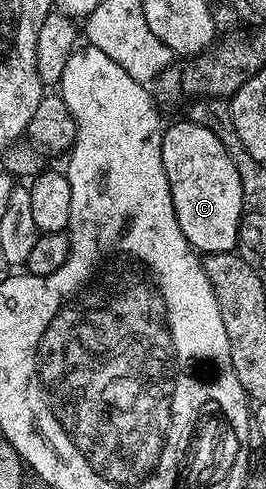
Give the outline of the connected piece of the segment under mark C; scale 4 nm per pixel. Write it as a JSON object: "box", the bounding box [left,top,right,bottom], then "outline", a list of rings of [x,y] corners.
{"box":[161,118,243,254],"outline":[[[180,118],[176,124],[168,123],[163,130],[161,162],[165,162],[165,178],[169,178],[169,194],[173,194],[173,210],[177,214],[181,234],[185,234],[192,248],[200,254],[236,251],[239,223],[243,217],[241,178],[237,174],[233,158],[229,158],[217,134],[213,134],[213,130],[205,130],[205,126],[197,126],[197,122],[186,118]]]}

